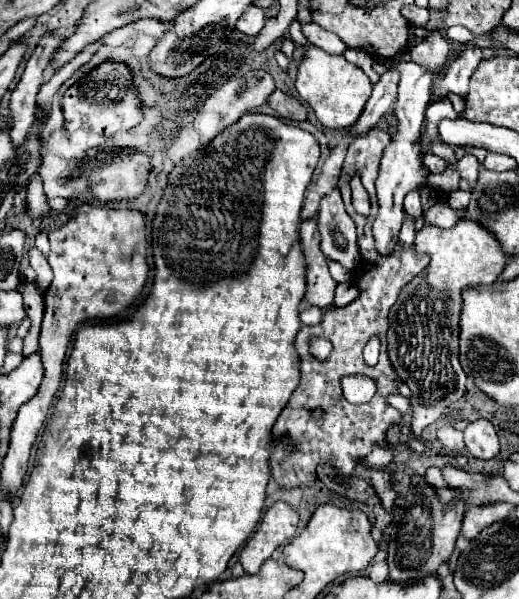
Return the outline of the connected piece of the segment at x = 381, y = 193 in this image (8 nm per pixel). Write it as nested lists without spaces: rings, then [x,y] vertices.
[[[401,60],[397,64],[401,82],[399,82],[399,98],[395,104],[395,116],[397,116],[397,134],[393,136],[393,142],[385,148],[383,160],[381,160],[381,172],[377,178],[377,198],[379,198],[379,214],[373,224],[373,234],[375,234],[375,246],[377,252],[389,254],[395,248],[395,242],[399,238],[401,222],[403,222],[403,198],[409,190],[417,188],[419,184],[425,182],[425,170],[419,160],[419,132],[423,124],[423,114],[429,104],[429,94],[431,94],[431,80],[435,78],[421,66],[413,62]]]

